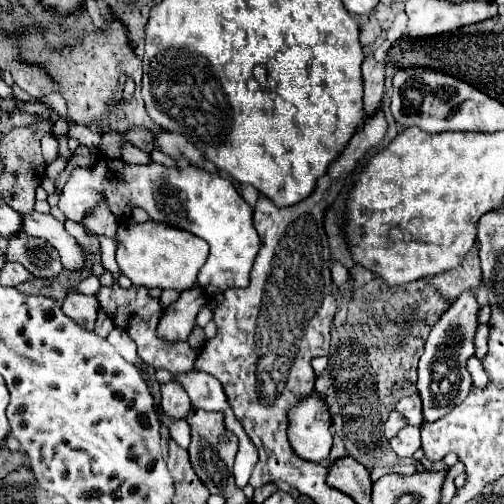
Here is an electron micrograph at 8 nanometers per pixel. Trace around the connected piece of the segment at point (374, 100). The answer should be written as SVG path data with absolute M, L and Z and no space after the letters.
M372 53L366 55L366 59L362 63L364 111L366 111L366 115L372 115L380 107L382 93L384 93L384 73L386 73L384 61L376 61L376 57Z

